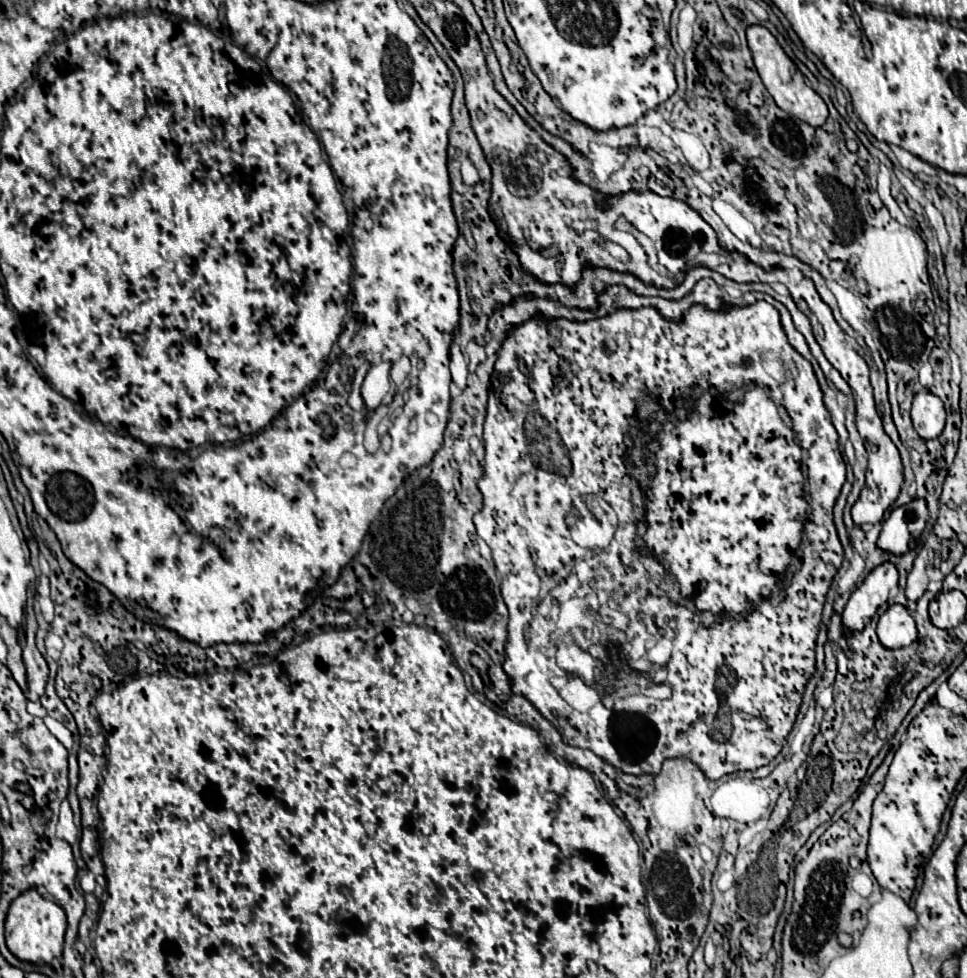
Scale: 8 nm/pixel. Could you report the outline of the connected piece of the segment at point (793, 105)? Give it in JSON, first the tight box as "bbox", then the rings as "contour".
{"bbox":[746,26,828,126],"contour":[[[750,26],[746,30],[746,38],[748,38],[748,46],[752,50],[754,56],[754,64],[758,68],[758,74],[764,82],[764,86],[768,88],[770,96],[774,98],[774,102],[786,110],[788,114],[800,118],[802,122],[810,124],[810,126],[822,126],[828,118],[828,108],[826,102],[804,84],[802,72],[796,68],[796,64],[786,56],[786,52],[782,50],[782,46],[776,42],[776,38],[770,34],[770,30],[766,30],[764,26]]]}

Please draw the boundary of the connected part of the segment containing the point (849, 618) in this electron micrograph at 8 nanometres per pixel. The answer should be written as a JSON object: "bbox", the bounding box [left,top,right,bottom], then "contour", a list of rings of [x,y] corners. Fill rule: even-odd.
{"bbox":[842,562,898,636],"contour":[[[890,562],[876,566],[866,576],[862,586],[854,590],[842,612],[842,626],[846,636],[862,632],[866,620],[870,620],[876,614],[876,610],[888,602],[888,594],[896,586],[898,586],[898,570]]]}

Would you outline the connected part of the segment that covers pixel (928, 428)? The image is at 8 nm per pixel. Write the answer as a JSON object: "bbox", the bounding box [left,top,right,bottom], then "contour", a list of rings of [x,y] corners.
{"bbox":[912,392,946,440],"contour":[[[918,392],[912,404],[912,422],[914,430],[922,440],[934,440],[942,434],[946,420],[944,404],[938,396],[930,392]]]}

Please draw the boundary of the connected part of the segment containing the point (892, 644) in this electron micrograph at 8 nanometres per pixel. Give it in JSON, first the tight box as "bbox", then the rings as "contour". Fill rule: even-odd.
{"bbox":[878,604,916,648],"contour":[[[900,604],[890,606],[878,622],[878,640],[884,648],[906,648],[916,640],[916,622]]]}

